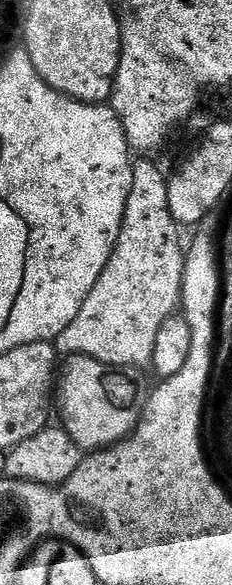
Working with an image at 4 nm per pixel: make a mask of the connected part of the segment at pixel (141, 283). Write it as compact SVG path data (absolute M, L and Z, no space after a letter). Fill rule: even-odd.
M136 157L132 162L132 184L130 185L130 193L126 201L126 209L124 210L124 221L120 224L120 236L116 242L116 247L112 250L110 261L106 265L106 269L102 269L102 277L98 277L98 281L94 285L94 289L90 289L90 297L86 297L86 301L82 305L82 309L78 309L78 317L74 317L74 321L70 321L70 325L66 329L62 329L62 333L57 335L54 340L54 346L61 356L69 355L85 355L91 359L96 359L101 365L108 369L128 369L124 367L145 367L147 368L152 362L152 354L154 353L154 341L158 337L158 329L162 329L162 325L167 319L173 318L174 312L181 306L181 287L183 285L183 269L185 252L180 249L180 235L176 221L171 217L170 207L167 204L168 179L160 183L160 176L152 171L151 167L141 157Z

